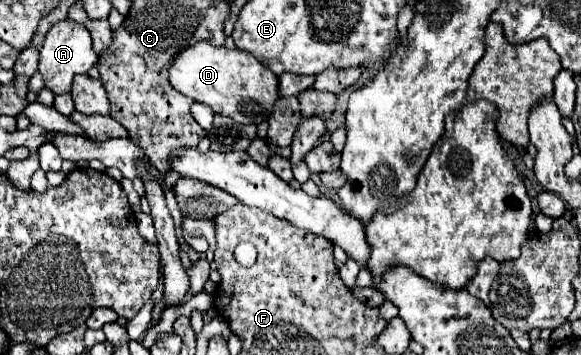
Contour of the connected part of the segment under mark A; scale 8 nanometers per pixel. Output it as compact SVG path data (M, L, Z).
M59 21L55 23L43 43L41 57L39 57L39 73L43 75L43 81L47 89L51 89L55 95L69 93L71 81L77 73L87 73L97 63L97 53L91 43L91 35L85 29L85 25L73 23L73 21Z

